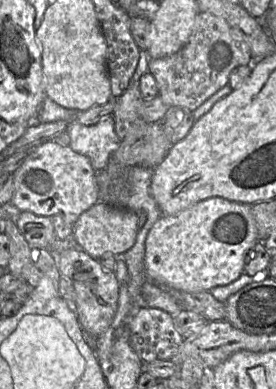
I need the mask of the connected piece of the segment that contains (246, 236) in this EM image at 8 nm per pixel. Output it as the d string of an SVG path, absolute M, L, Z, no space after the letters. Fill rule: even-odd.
M211 197L176 215L162 215L154 223L145 240L145 274L161 287L209 291L232 283L244 273L244 255L256 241L251 205Z

